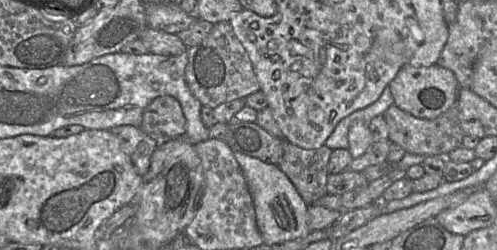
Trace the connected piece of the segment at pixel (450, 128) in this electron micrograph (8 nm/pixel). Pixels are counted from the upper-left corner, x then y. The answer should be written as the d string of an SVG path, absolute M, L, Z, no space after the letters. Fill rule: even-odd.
M457 100L454 106L434 119L415 117L394 104L385 111L383 116L388 126L388 139L400 145L408 153L447 159L452 150L463 147L464 135L459 124Z

